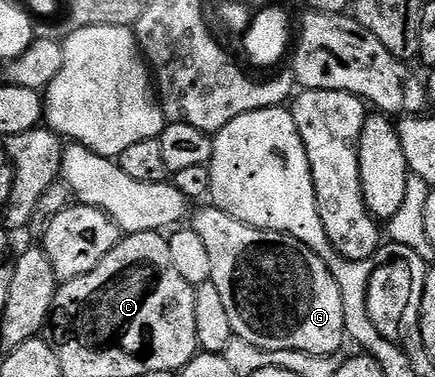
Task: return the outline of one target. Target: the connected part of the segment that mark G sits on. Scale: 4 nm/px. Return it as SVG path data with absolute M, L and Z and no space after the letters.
M215 206L200 208L191 217L190 226L202 238L210 254L211 283L218 285L224 293L222 302L230 318L235 339L245 340L262 350L298 350L306 354L335 357L336 351L346 341L346 321L342 294L338 282L330 270L298 238L285 232L267 232L254 226L246 226L230 218Z

